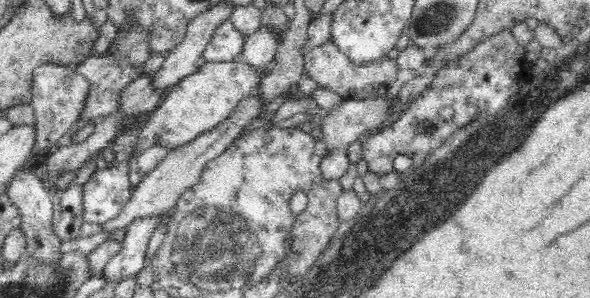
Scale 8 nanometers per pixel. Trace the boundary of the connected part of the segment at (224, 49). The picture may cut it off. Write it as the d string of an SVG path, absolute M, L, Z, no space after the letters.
M229 19L216 27L215 33L210 37L209 43L202 52L202 61L225 62L240 59L243 50L243 36L234 28Z

